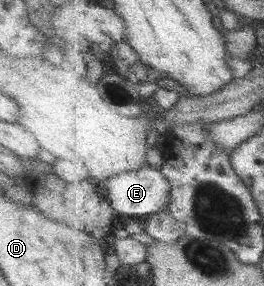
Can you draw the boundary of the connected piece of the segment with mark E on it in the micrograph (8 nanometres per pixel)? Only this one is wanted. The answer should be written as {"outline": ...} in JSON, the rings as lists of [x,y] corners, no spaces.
{"outline":[[[143,167],[106,179],[100,188],[117,214],[130,218],[160,212],[170,204],[170,183],[163,172]]]}

